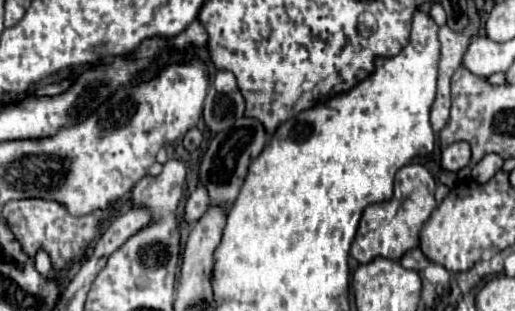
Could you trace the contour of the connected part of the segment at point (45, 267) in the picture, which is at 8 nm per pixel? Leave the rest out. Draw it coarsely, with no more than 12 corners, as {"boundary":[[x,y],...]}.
{"boundary":[[38,251],[36,271],[50,277],[52,263],[44,251]]}

